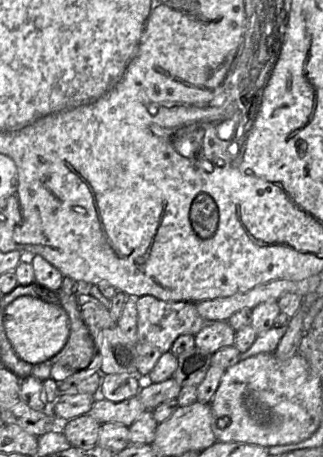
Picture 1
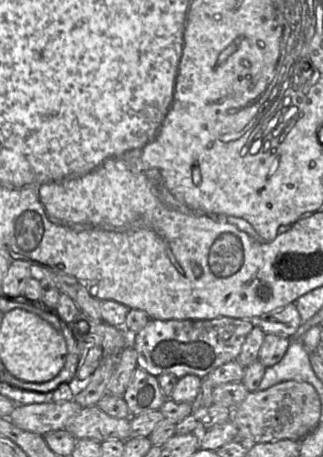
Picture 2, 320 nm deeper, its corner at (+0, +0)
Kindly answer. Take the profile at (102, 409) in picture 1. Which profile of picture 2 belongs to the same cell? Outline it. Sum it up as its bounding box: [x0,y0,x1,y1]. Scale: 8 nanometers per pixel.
[65,405,130,441]

